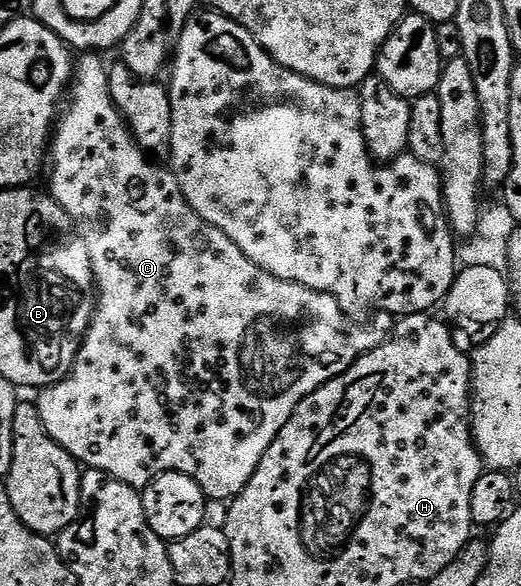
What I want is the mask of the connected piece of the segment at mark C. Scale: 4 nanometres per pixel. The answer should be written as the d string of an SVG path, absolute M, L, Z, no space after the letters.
M102 56L80 57L83 58L80 61L78 58L77 68L69 86L69 100L58 118L49 146L49 173L51 169L49 196L70 215L83 242L87 245L95 276L97 308L70 375L64 381L48 385L38 394L37 404L41 423L49 436L87 469L100 469L102 473L116 477L121 483L136 487L150 485L162 473L184 473L203 488L203 494L208 498L230 502L247 486L249 479L253 479L253 471L257 471L265 451L269 451L281 427L289 423L296 407L327 381L340 377L357 358L364 357L378 345L387 342L393 333L392 314L376 312L370 318L371 325L359 325L363 323L348 315L340 307L336 297L318 293L304 285L295 285L291 281L282 281L257 267L257 263L250 261L241 251L241 247L237 247L237 243L233 243L233 239L225 235L225 231L199 218L197 211L189 207L170 168L163 166L162 169L159 166L162 164L149 159L148 154L136 143L126 119L117 111L109 95L108 66L103 65L102 59L99 58Z

